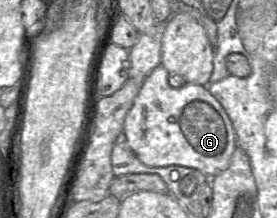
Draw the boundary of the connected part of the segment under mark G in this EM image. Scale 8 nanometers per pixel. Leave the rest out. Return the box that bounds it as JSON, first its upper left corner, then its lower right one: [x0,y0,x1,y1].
[123,64,237,178]

